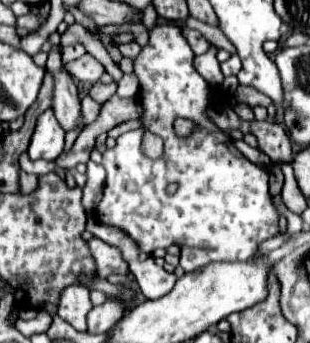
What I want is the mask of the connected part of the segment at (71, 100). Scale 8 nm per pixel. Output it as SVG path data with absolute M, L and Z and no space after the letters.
M62 66L60 70L46 70L54 80L54 92L52 92L52 112L60 126L64 130L74 128L80 116L80 98L78 88L72 80L72 76Z

